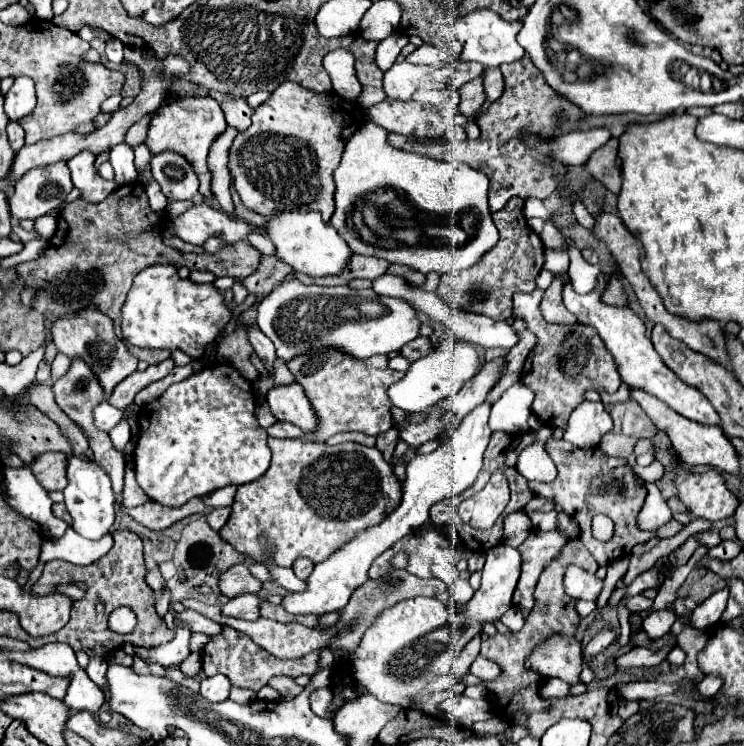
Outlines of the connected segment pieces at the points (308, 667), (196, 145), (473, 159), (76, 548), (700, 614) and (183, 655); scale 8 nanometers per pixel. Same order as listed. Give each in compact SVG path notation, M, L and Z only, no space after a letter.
M224 626L222 634L214 636L214 640L204 648L202 652L202 674L204 676L214 676L216 672L228 676L228 680L232 682L232 686L240 686L240 688L250 688L250 690L260 690L262 686L266 686L266 682L272 676L300 676L300 674L316 674L318 672L318 662L320 662L320 652L312 652L300 660L280 660L272 654L268 654L264 648L258 648L250 636L234 630L232 626Z
M212 96L176 98L152 114L150 126L148 126L148 136L146 136L144 144L150 148L152 154L158 154L162 150L176 150L184 158L188 158L188 162L194 164L194 170L200 178L200 194L212 198L212 190L210 190L212 178L208 172L206 154L212 144L212 136L216 136L216 132L220 132L220 128L226 128L226 118L220 108L220 100L216 100Z
M528 56L510 64L502 64L500 68L506 82L504 94L490 104L486 114L480 114L478 118L482 130L480 138L464 142L450 140L448 150L448 160L470 164L472 168L484 172L490 178L490 190L488 190L490 212L504 208L504 204L512 196L518 196L522 200L530 196L536 196L540 200L548 198L560 186L564 174L568 172L566 164L546 154L540 152L526 154L522 134L532 134L538 136L540 140L552 140L556 136L574 132L578 128L578 122L586 118L586 114L576 104L562 98L552 88L548 88L548 84L544 84L544 78L540 76L540 72L536 72L536 66Z
M72 528L66 530L66 534L60 540L46 540L44 548L41 548L38 566L29 573L24 591L29 592L38 581L43 566L50 560L66 560L78 566L90 566L98 562L108 550L112 548L112 536L104 536L104 540L84 540L80 534L76 534Z
M728 588L716 592L710 600L706 600L702 606L698 606L692 612L692 626L704 630L712 624L718 624L722 612L724 612L724 606L726 606L726 598L728 598Z
M182 628L182 630L176 632L174 640L170 640L166 646L160 646L160 648L154 648L154 650L138 648L138 656L148 662L158 662L162 666L182 664L190 654L188 640L190 640L190 630Z

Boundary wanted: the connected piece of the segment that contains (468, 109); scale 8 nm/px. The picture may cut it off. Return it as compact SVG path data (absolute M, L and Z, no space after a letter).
M482 76L464 84L460 88L460 96L462 96L462 104L460 104L460 110L464 116L468 118L474 118L482 104L484 104L484 90L482 90Z

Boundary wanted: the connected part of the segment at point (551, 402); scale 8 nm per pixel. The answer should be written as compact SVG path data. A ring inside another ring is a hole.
M536 288L532 292L516 292L514 296L514 318L522 318L528 324L528 330L538 336L538 344L528 354L522 382L530 386L536 394L532 412L540 418L540 422L548 422L548 426L566 428L570 412L584 400L586 390L604 388L606 392L616 392L620 386L620 374L616 370L616 362L612 354L608 354L602 338L592 326L574 324L574 326L560 326L550 324L540 314L544 290Z

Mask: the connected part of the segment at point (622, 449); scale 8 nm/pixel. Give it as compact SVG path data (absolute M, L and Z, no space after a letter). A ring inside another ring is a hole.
M632 398L626 402L604 404L604 408L614 420L614 428L600 442L600 448L604 448L608 456L628 458L638 440L654 438L658 432L654 422L648 420L646 412Z

